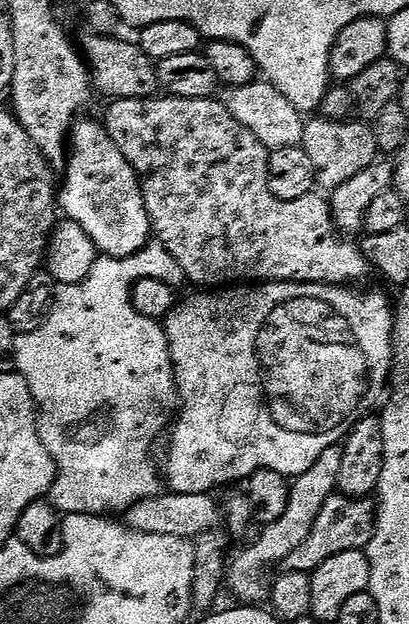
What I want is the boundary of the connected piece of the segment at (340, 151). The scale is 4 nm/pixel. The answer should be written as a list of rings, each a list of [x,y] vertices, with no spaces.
[[[321,116],[311,117],[306,122],[301,148],[308,152],[308,160],[312,160],[315,183],[326,192],[340,188],[340,184],[352,180],[352,176],[359,172],[364,172],[364,168],[371,166],[380,154],[373,125],[362,120],[334,122]]]

